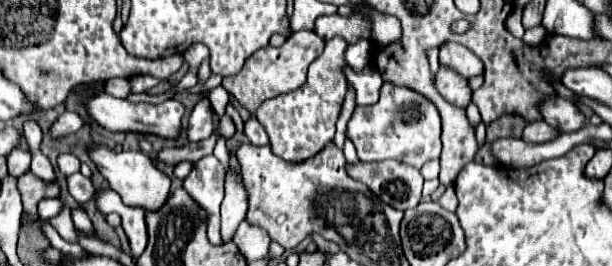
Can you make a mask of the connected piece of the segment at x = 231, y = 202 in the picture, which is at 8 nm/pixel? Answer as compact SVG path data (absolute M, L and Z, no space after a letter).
M229 151L229 171L225 175L225 199L221 205L221 235L225 241L231 241L237 225L247 215L247 191L241 177L241 167L235 157L235 151Z

